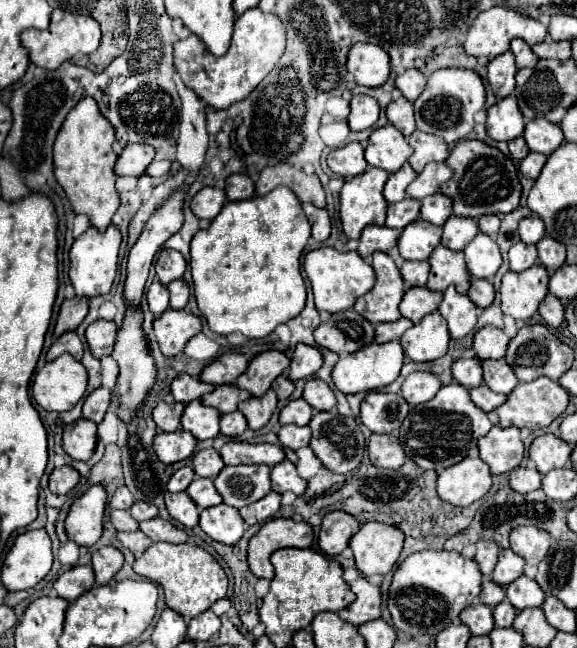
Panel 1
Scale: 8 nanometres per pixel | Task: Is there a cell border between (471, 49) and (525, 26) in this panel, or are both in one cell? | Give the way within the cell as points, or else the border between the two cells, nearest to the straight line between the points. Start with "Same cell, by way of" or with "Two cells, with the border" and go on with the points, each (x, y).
Same cell, by way of (484, 35), (510, 24)

